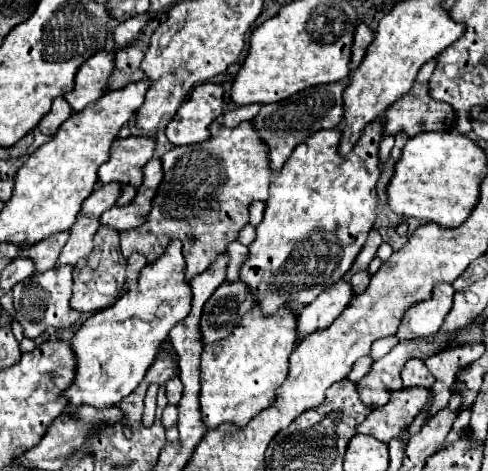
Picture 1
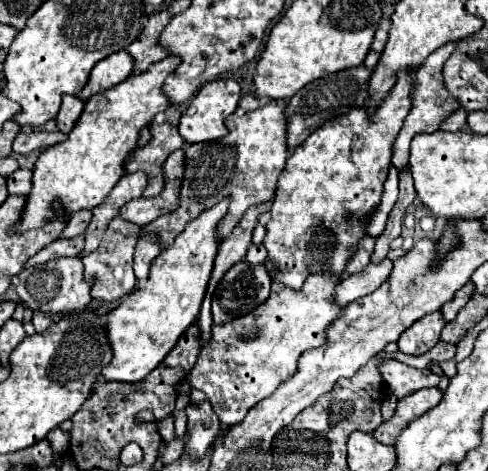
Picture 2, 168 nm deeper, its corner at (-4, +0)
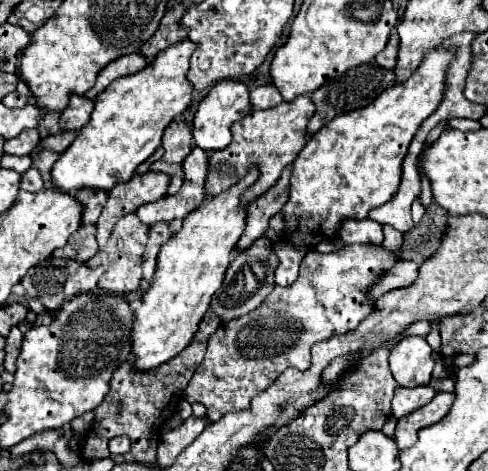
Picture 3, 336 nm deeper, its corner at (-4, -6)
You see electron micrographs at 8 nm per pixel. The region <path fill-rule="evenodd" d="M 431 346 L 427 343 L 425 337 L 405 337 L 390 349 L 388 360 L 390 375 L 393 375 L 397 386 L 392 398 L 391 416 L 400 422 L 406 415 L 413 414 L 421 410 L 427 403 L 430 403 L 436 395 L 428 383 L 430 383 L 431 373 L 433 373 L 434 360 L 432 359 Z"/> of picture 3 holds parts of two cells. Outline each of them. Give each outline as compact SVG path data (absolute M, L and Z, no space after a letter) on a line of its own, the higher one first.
M405 337L390 349L390 375L397 386L412 389L430 383L434 360L425 337Z
M428 384L412 389L396 387L394 394L391 416L396 419L396 422L400 422L400 419L404 419L406 415L413 414L430 403L436 391Z

